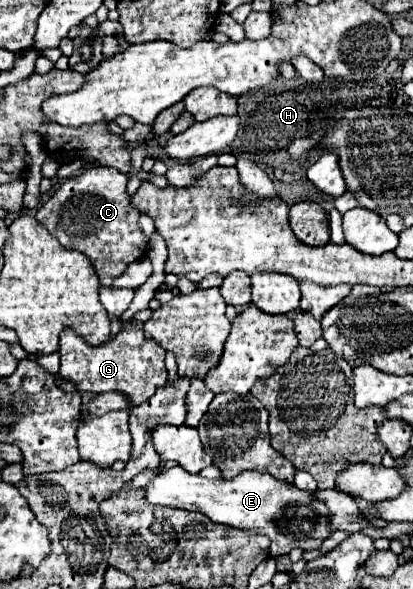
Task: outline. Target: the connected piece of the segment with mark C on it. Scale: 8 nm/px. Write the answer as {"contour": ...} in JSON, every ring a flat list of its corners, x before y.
{"contour":[[110,167,84,169,74,179,68,179,60,189,36,211,36,219,70,251,84,253,96,267,100,283,112,287,126,267,146,253,148,241,138,229,138,209,130,207,130,195,126,193,128,175]]}

